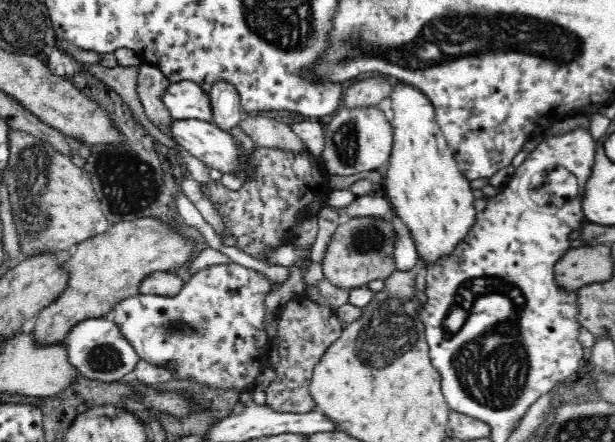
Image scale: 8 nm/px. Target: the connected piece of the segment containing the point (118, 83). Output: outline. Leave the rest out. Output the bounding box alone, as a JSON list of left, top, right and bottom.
[84,64,178,153]

